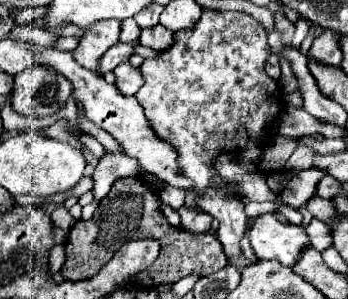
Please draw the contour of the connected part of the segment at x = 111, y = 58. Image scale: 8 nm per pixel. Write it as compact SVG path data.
M123 42L111 46L111 48L105 52L105 56L101 56L101 60L99 60L99 64L97 64L97 70L99 70L101 74L107 74L107 72L111 72L117 64L127 62L129 56L133 54L133 46L135 46L135 44L123 44Z

